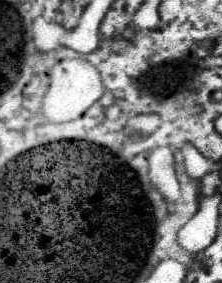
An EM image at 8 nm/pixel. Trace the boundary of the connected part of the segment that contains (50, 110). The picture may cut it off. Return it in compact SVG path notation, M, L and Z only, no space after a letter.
M81 57L75 59L61 59L49 73L49 89L43 97L43 115L49 123L67 123L83 117L83 113L97 103L105 93L103 81L99 71Z

